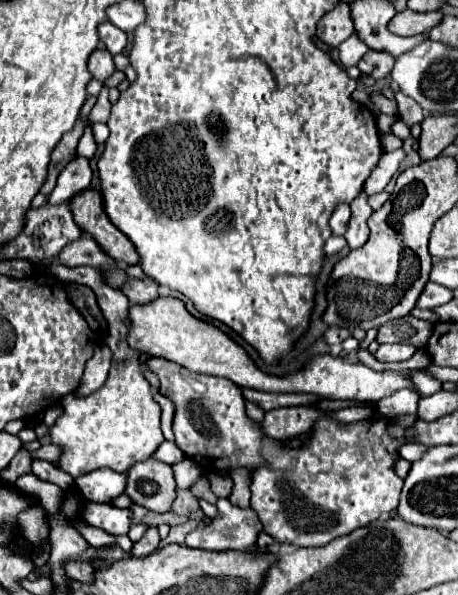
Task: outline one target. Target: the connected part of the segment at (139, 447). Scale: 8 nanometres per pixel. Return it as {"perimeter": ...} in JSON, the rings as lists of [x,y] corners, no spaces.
{"perimeter":[[[51,264],[49,272],[65,282],[77,282],[89,286],[97,294],[97,302],[109,322],[109,338],[107,346],[113,352],[113,362],[105,384],[91,392],[89,396],[73,398],[69,394],[63,398],[63,414],[57,418],[53,428],[49,430],[51,442],[61,448],[61,456],[57,466],[73,478],[79,478],[97,468],[111,468],[113,472],[127,472],[133,462],[147,460],[161,446],[163,432],[159,426],[161,408],[153,400],[153,392],[149,382],[141,372],[139,352],[131,350],[125,342],[127,336],[127,308],[129,300],[125,294],[105,282],[105,274],[93,266],[77,266],[67,268],[61,264]]]}

